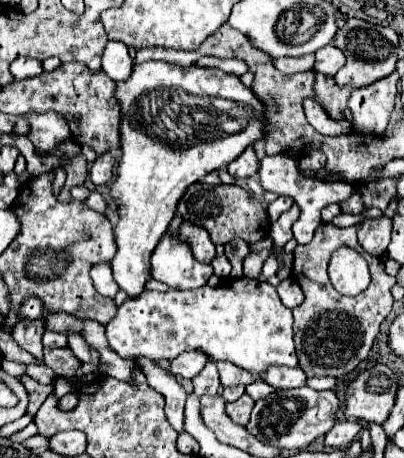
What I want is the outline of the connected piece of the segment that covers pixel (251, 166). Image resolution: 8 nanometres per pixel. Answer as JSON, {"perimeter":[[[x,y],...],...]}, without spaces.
{"perimeter":[[[253,146],[245,148],[245,152],[243,152],[237,160],[233,160],[233,164],[227,166],[227,172],[229,172],[231,176],[235,176],[235,178],[253,176],[253,174],[257,174],[257,170],[259,170],[259,160],[257,160],[257,156],[255,156]]]}

